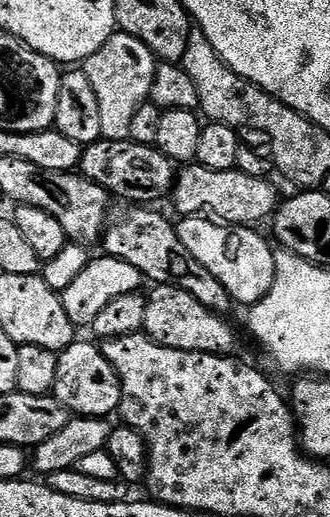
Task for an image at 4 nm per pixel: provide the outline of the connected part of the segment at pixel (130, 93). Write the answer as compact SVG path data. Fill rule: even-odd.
M116 31L89 59L82 61L81 70L93 85L93 94L97 94L97 106L101 110L101 134L105 140L130 140L129 126L133 114L142 104L148 103L153 90L153 80L157 58L137 38Z

